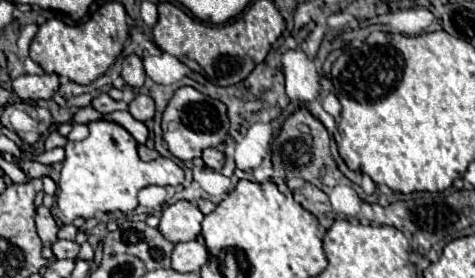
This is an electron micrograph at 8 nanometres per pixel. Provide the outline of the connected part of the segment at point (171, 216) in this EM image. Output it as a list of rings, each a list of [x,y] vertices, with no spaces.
[[[177,201],[163,209],[157,229],[171,243],[183,243],[193,241],[201,233],[201,221],[203,213],[197,209],[197,205],[189,201]]]

